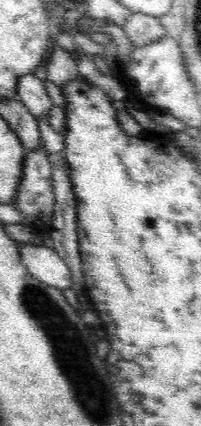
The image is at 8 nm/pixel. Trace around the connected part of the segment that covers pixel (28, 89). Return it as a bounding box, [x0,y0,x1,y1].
[17,73,52,119]

